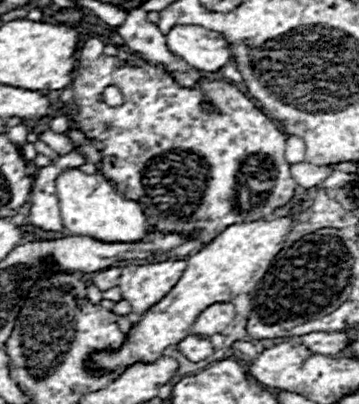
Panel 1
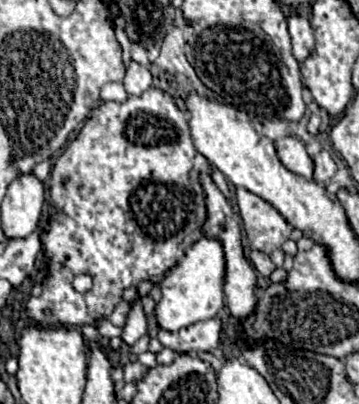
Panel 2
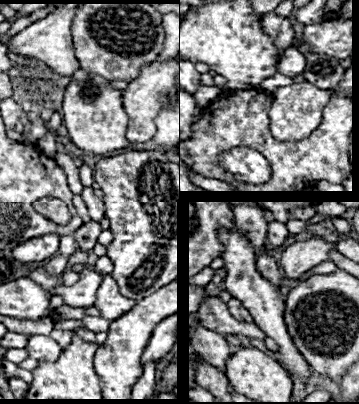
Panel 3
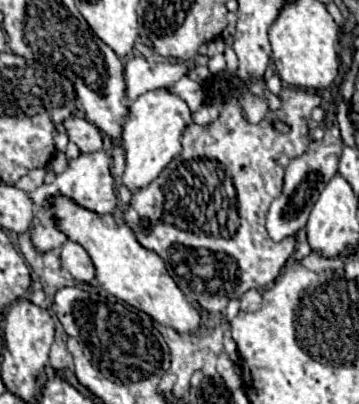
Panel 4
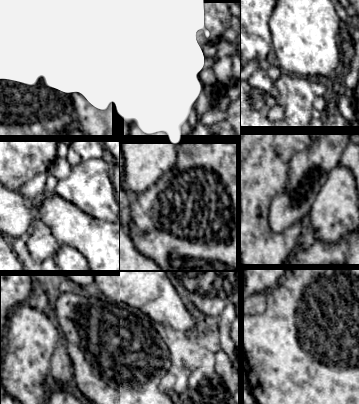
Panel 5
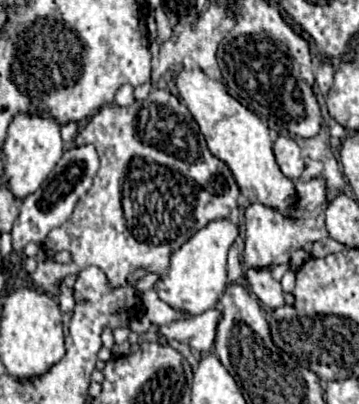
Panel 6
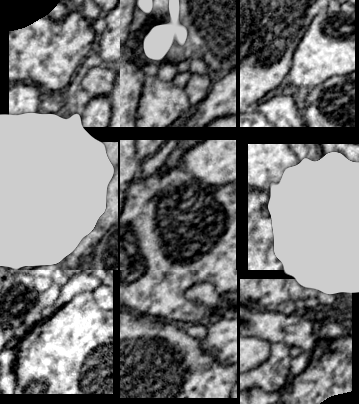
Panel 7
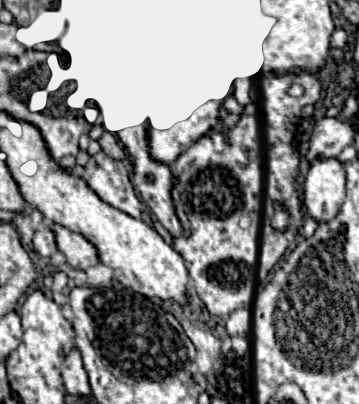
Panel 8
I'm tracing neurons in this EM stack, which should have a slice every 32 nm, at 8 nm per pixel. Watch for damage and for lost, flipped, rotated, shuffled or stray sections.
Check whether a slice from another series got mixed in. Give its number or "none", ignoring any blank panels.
3

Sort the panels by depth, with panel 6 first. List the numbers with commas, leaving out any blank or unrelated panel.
6, 4, 5, 7, 1, 2, 8

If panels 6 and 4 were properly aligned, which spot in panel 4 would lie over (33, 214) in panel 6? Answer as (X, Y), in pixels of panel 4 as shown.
(322, 166)

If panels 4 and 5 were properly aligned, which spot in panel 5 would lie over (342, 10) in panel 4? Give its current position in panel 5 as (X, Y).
(343, 1)

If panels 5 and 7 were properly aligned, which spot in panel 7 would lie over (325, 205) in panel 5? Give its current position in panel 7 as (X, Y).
(227, 330)

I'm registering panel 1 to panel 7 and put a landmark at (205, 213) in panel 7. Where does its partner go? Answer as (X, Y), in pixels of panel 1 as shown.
(158, 181)

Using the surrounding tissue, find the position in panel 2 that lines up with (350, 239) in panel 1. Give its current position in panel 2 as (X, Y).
(195, 28)

